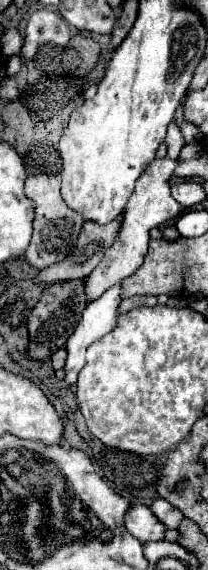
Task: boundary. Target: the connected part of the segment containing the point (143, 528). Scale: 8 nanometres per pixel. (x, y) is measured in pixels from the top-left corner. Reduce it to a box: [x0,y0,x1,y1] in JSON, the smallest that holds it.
[125,506,165,542]

